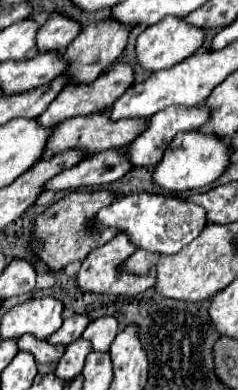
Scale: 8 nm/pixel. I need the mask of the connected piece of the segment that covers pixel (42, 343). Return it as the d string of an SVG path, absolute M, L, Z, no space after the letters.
M30 333L22 335L18 339L18 349L20 351L30 351L36 357L38 363L38 373L50 373L56 369L60 357L64 355L66 347L64 345L52 345L46 339L34 339Z

